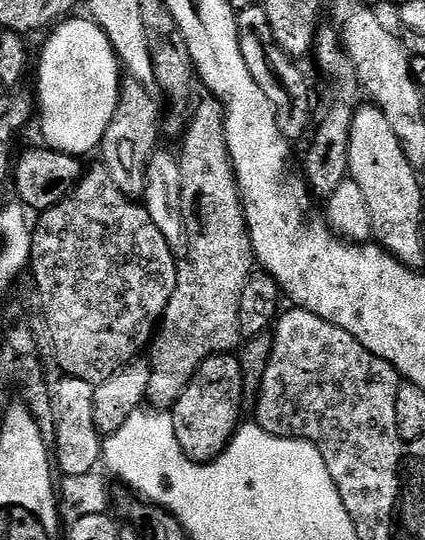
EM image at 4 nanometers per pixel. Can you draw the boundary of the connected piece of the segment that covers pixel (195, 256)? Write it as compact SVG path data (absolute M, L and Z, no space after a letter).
M204 95L197 103L192 118L186 121L183 137L178 160L188 262L179 266L176 290L150 341L152 366L147 404L161 411L171 410L206 358L239 350L242 338L238 307L242 303L242 291L254 272L252 240L244 222L244 202L240 199L226 143L224 109L215 97Z

